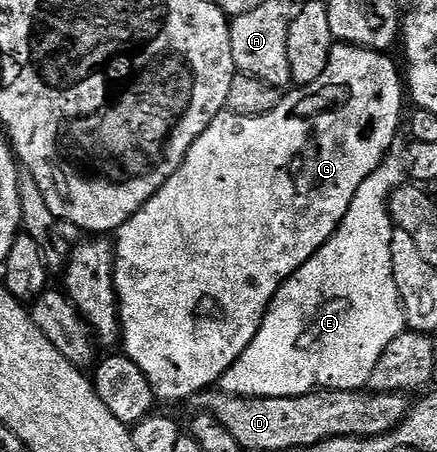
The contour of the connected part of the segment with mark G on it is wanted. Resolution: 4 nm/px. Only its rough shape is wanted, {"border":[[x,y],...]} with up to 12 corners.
{"border":[[339,42],[118,228],[120,347],[213,388],[404,123]]}

